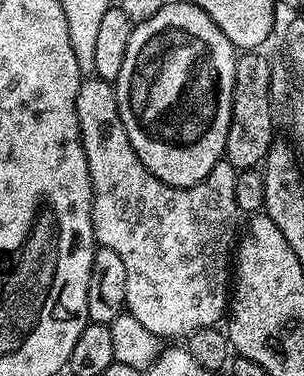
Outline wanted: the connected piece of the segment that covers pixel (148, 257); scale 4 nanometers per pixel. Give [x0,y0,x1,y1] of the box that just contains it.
[77,75,241,339]

